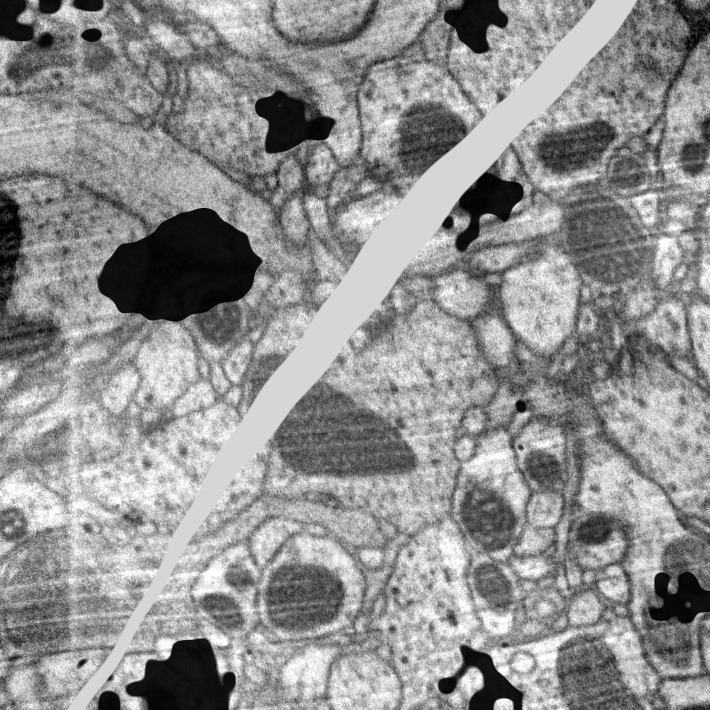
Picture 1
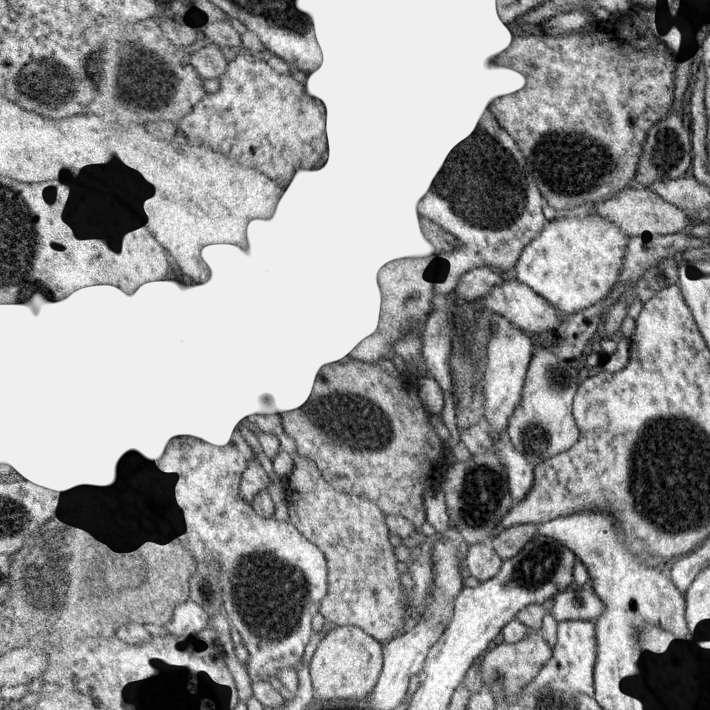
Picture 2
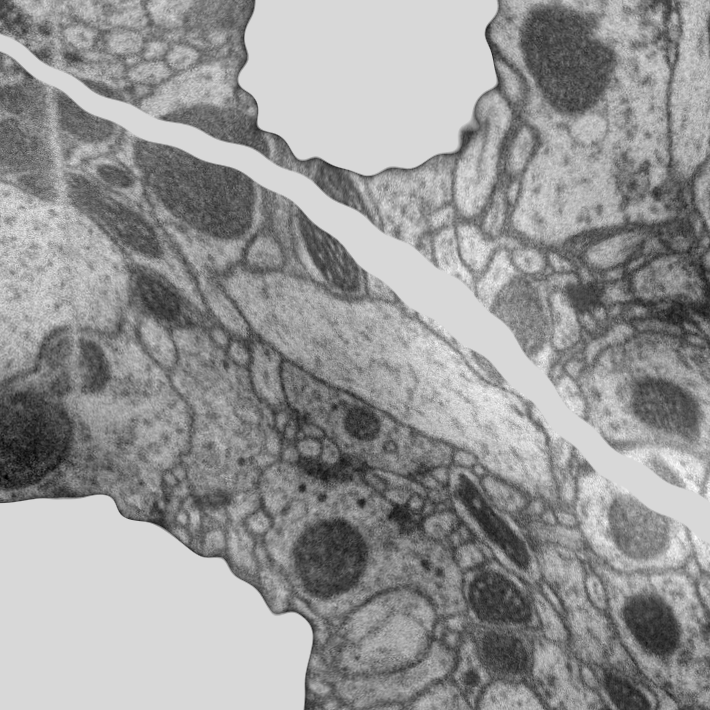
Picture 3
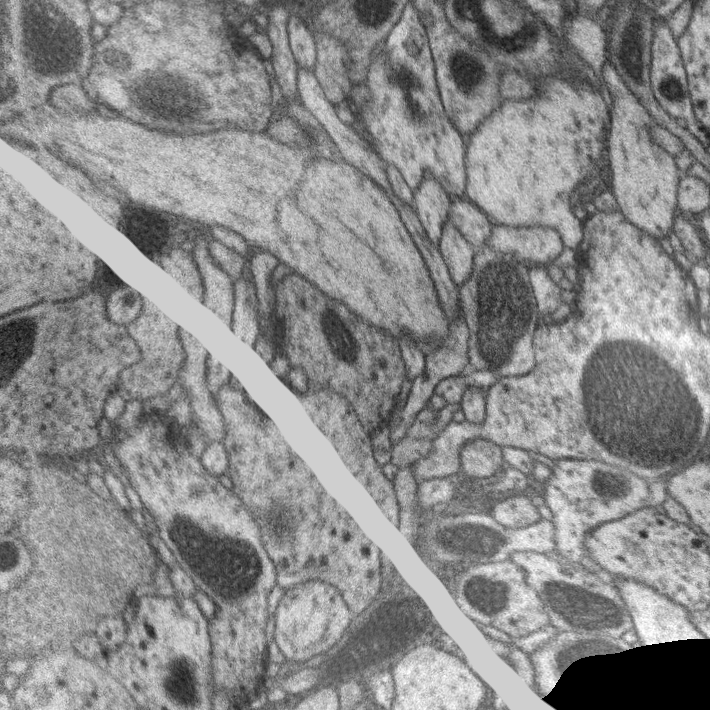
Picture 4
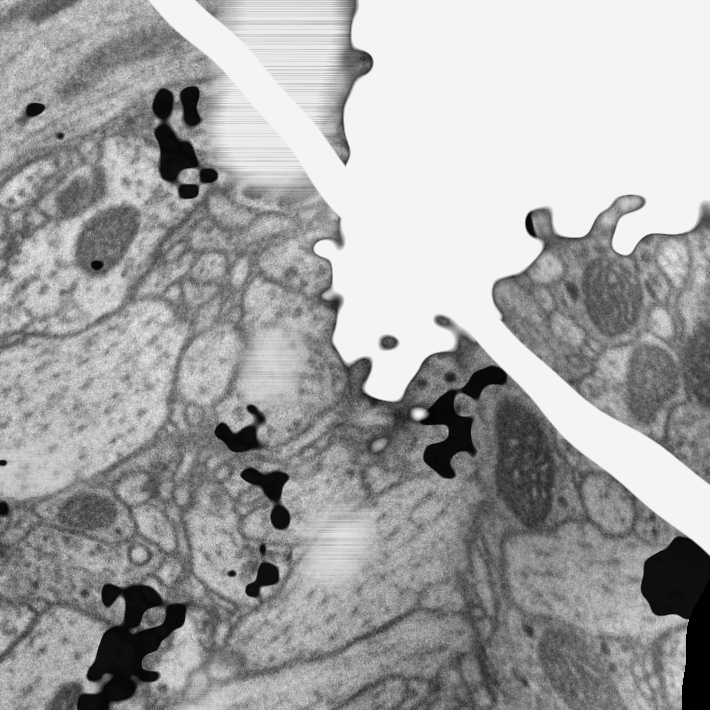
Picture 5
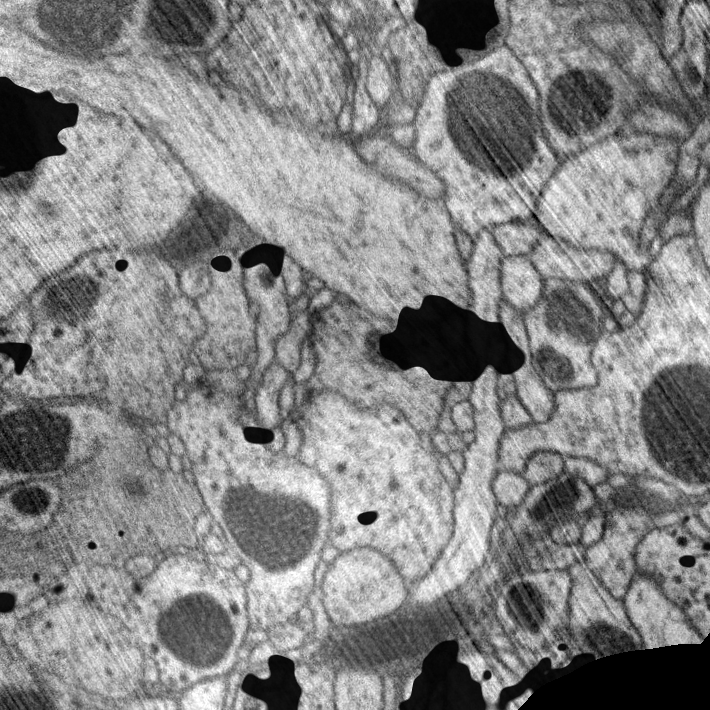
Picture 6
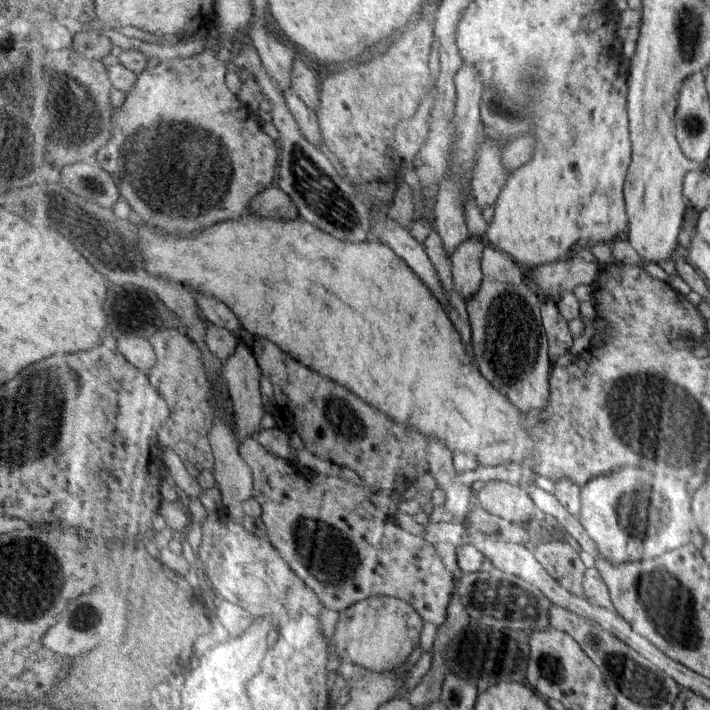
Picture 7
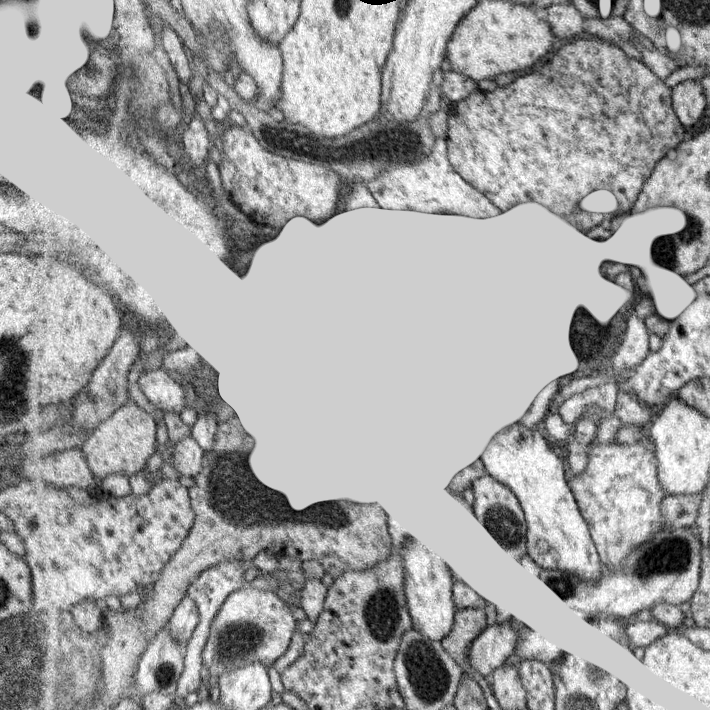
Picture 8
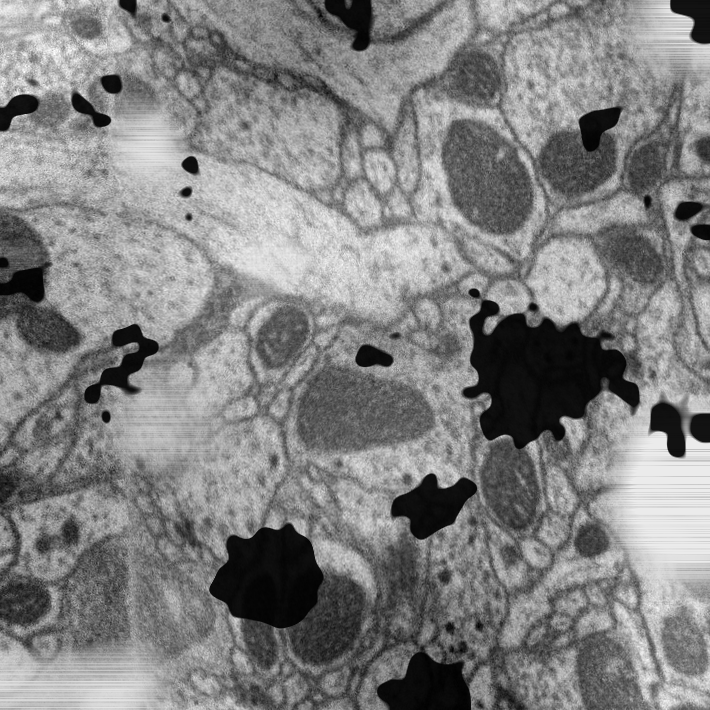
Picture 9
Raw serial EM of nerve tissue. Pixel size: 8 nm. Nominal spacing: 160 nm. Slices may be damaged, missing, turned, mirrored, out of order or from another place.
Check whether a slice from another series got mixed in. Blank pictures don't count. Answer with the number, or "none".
5

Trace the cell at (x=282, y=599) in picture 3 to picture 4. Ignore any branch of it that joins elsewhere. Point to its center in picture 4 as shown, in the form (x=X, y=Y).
(x=169, y=672)

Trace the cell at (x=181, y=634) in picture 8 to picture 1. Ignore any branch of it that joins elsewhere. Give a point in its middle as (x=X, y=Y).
(x=273, y=535)

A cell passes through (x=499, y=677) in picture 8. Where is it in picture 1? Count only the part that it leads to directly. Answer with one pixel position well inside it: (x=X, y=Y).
(x=586, y=609)

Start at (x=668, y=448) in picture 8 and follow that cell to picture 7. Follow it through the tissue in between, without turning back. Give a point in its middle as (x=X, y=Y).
(x=681, y=35)

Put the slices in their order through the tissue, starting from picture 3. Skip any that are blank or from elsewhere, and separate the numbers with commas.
3, 7, 4, 6, 2, 9, 1, 8

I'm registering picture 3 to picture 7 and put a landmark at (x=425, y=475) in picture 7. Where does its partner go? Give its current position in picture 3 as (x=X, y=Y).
(x=432, y=460)

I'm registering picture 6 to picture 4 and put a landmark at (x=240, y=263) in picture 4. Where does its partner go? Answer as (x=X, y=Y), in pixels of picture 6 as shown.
(x=285, y=286)

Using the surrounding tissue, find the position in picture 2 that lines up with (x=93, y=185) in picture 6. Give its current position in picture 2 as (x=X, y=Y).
(x=77, y=265)

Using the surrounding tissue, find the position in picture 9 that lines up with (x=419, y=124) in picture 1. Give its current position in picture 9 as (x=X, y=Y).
(x=470, y=153)

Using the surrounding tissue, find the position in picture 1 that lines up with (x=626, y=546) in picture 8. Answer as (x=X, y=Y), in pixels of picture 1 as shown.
(x=688, y=472)

